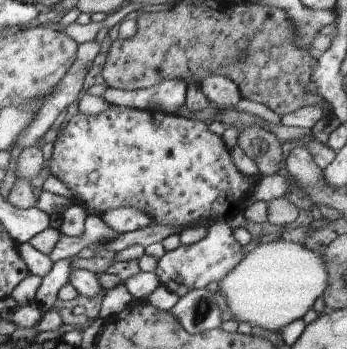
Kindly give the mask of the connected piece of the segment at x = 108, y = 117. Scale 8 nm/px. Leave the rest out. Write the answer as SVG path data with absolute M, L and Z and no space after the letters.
M109 105L109 109L97 113L97 115L85 115L85 113L77 112L72 116L62 130L57 130L56 140L53 141L52 152L49 159L47 169L50 170L51 176L55 179L59 179L63 185L69 187L69 191L73 193L75 197L74 205L79 205L90 211L91 214L102 215L104 211L112 210L120 207L133 207L133 209L141 209L141 211L147 211L149 217L151 217L151 225L179 225L187 227L195 226L206 222L207 224L216 224L217 221L226 221L231 216L244 211L247 204L247 197L253 198L253 189L255 189L256 178L245 177L241 175L235 165L231 163L231 155L229 150L225 147L225 144L221 140L221 137L213 134L207 128L207 125L202 121L184 118L177 114L169 114L161 111L153 111L147 109L131 109L125 106Z

